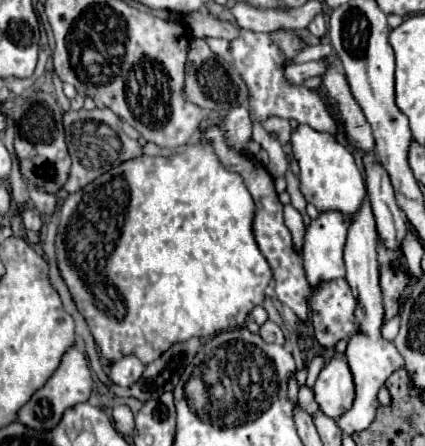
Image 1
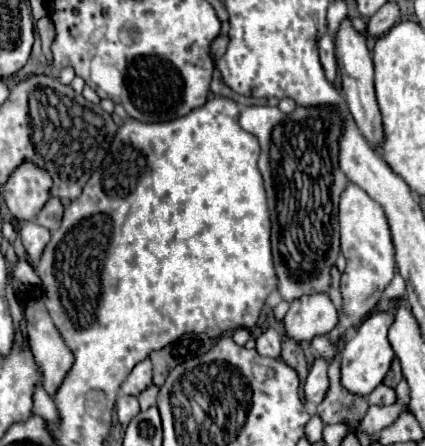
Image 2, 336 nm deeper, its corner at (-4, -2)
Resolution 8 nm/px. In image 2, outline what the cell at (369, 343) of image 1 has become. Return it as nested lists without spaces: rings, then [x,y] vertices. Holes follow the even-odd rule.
[[[380,384],[380,386],[368,396],[368,400],[370,400],[370,404],[394,404],[394,402],[396,402],[396,390]]]

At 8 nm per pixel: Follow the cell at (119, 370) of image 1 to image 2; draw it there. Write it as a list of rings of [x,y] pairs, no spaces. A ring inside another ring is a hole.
[[[150,358],[138,362],[134,366],[134,370],[130,372],[130,376],[126,378],[126,382],[122,384],[122,392],[124,394],[132,394],[138,396],[142,390],[146,390],[152,384],[152,362]]]

